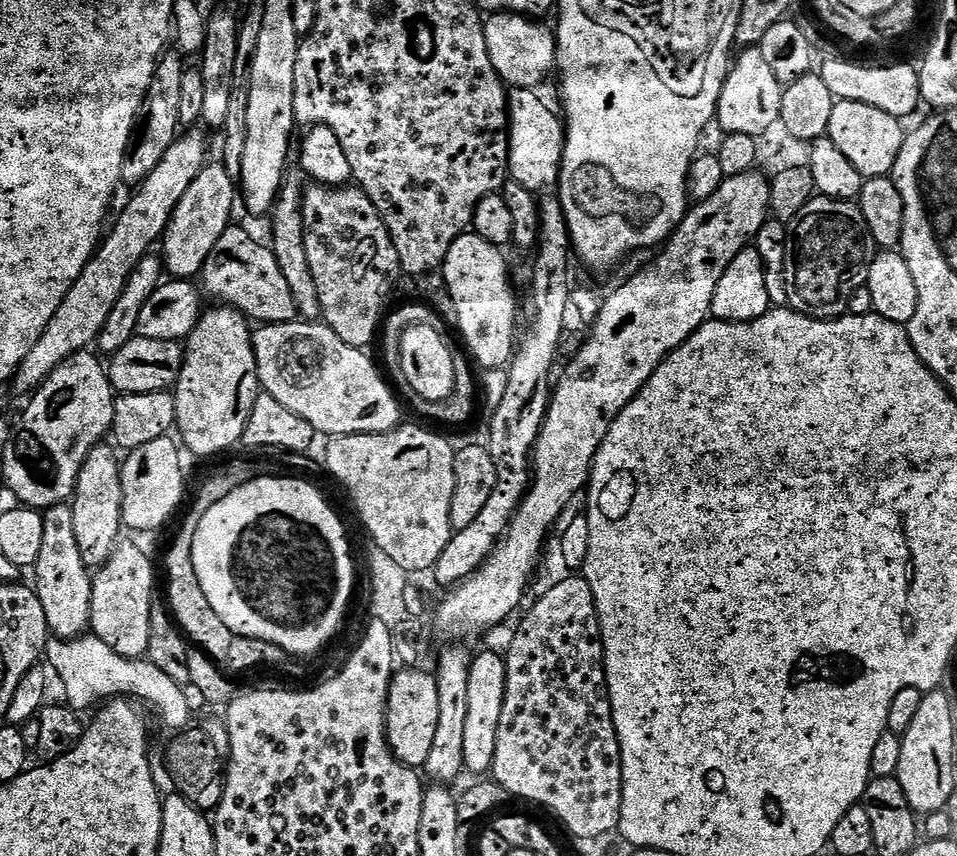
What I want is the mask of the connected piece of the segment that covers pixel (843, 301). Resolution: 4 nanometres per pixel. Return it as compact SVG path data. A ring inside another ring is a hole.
M814 198L806 206L802 206L802 210L797 216L790 221L790 231L786 236L784 245L784 254L782 263L784 263L784 288L788 291L787 303L794 309L795 312L800 312L804 316L813 316L816 320L834 320L838 316L843 316L849 311L848 303L852 300L852 295L856 291L863 289L868 283L868 275L870 274L870 266L874 255L874 245L872 235L866 226L866 218L862 214L859 203L851 200L830 200L827 198Z

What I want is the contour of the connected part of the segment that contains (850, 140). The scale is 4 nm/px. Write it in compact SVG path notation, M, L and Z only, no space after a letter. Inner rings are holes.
M836 100L832 105L828 139L850 158L850 162L866 178L888 176L892 167L898 162L898 156L904 145L906 128L895 116L886 114L886 110L878 110L874 106L866 106L862 102Z

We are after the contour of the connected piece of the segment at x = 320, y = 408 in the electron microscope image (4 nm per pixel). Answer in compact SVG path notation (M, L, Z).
M316 322L316 408L296 408L293 413L298 414L298 418L306 418L306 422L310 422L317 434L324 435L325 432L325 437L328 438L357 436L360 432L392 432L400 427L400 404L396 401L391 386L384 381L383 374L376 369L375 362L368 354L363 348L355 348L342 342L342 338L338 338L338 334L334 334L334 330L329 328L327 323Z

